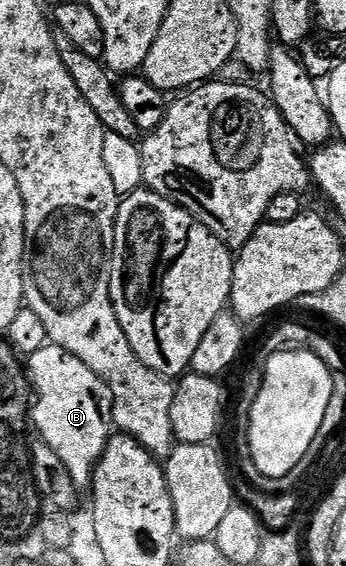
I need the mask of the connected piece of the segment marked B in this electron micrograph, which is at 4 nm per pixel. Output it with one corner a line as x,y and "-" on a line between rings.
47,343
40,350
27,358
26,369
30,374
30,385
34,390
34,404
30,409
30,417
34,422
34,429
37,429
39,440
45,441
66,463
66,471
70,471
70,479
78,487
84,487
92,480
92,472
104,454
104,448
108,446
109,437
113,436
114,426
112,423
112,392
110,387
82,359
70,355
62,347

